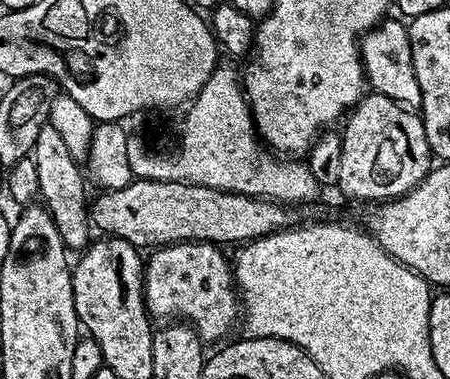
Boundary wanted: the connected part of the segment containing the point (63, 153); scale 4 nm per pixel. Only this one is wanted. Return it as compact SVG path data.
M50 122L39 130L32 157L37 165L42 205L50 212L65 247L69 251L80 252L90 242L90 198L86 196L87 181L83 169L80 170L73 154L73 147L66 144L66 140Z

